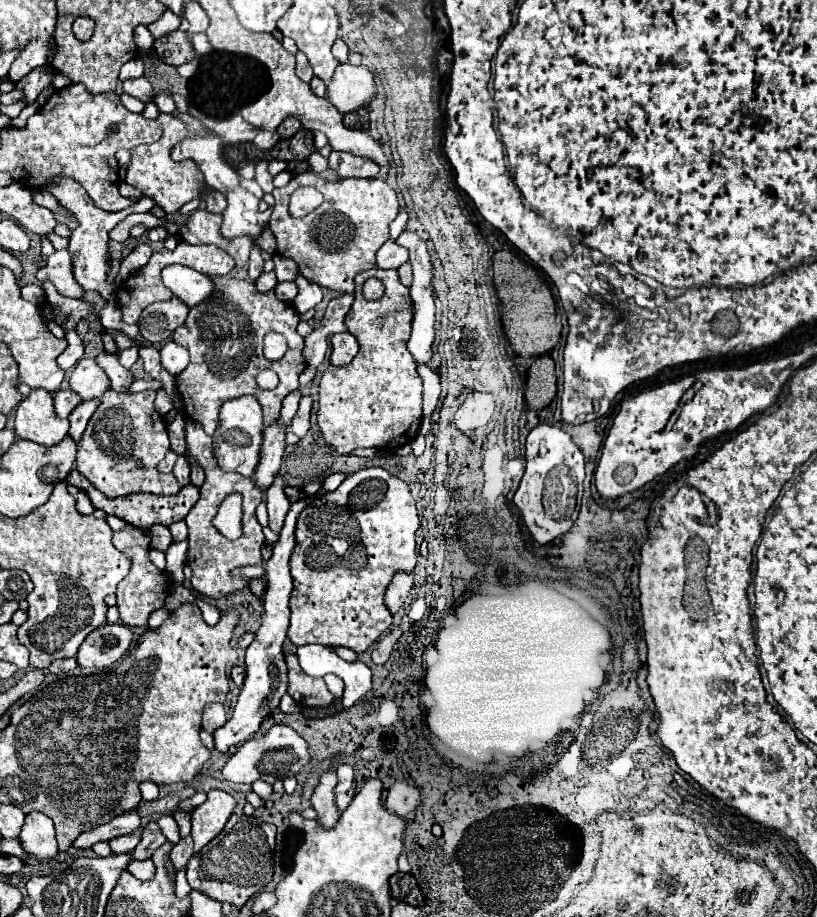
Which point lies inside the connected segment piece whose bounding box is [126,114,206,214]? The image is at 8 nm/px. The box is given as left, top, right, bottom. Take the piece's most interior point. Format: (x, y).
(172, 184)

